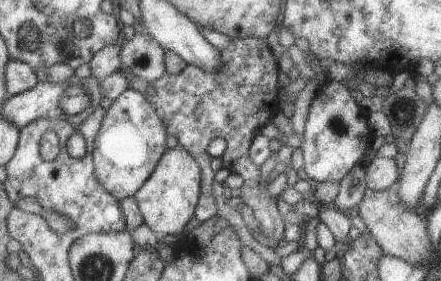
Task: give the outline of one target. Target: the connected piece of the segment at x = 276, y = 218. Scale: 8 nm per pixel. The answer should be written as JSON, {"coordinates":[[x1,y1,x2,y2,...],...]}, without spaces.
{"coordinates":[[247,37,244,39,231,39,229,44,224,47,225,62,214,71,206,71,197,65,185,65,184,69,177,74,165,73,157,80,142,79,136,76,133,71,121,68,119,72,125,71,128,88,135,89,137,92,145,95,149,104,153,105,159,118,163,121,166,131,171,136,175,136,178,144,184,146,187,152,190,152,203,174,205,174,205,146,207,146,213,138,223,138,227,143,226,150,222,154,224,168,229,169,232,173,239,174,245,184,241,187,241,197,243,204,249,205,256,217,257,222,261,224,260,228,270,240,283,240,286,221,283,215,277,209,278,199,271,198,267,192,269,180,260,177,260,166,253,163,249,157,249,146,253,139,259,134,260,129,271,122,283,104,279,99,279,66,276,56,271,51,267,37]]}

